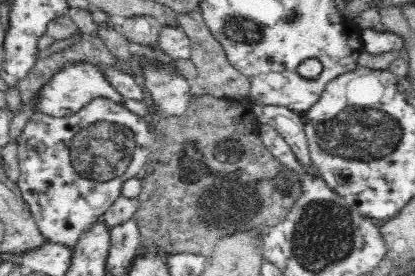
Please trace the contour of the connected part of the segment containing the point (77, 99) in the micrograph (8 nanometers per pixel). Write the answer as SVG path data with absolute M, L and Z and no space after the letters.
M72 63L72 65L66 65L64 69L54 73L48 83L44 83L38 89L34 98L34 102L36 102L35 111L46 113L52 117L66 117L80 111L82 107L97 97L106 97L124 104L126 98L121 93L118 93L110 85L110 82L105 79L101 72L103 67L104 65L94 65L93 63Z

